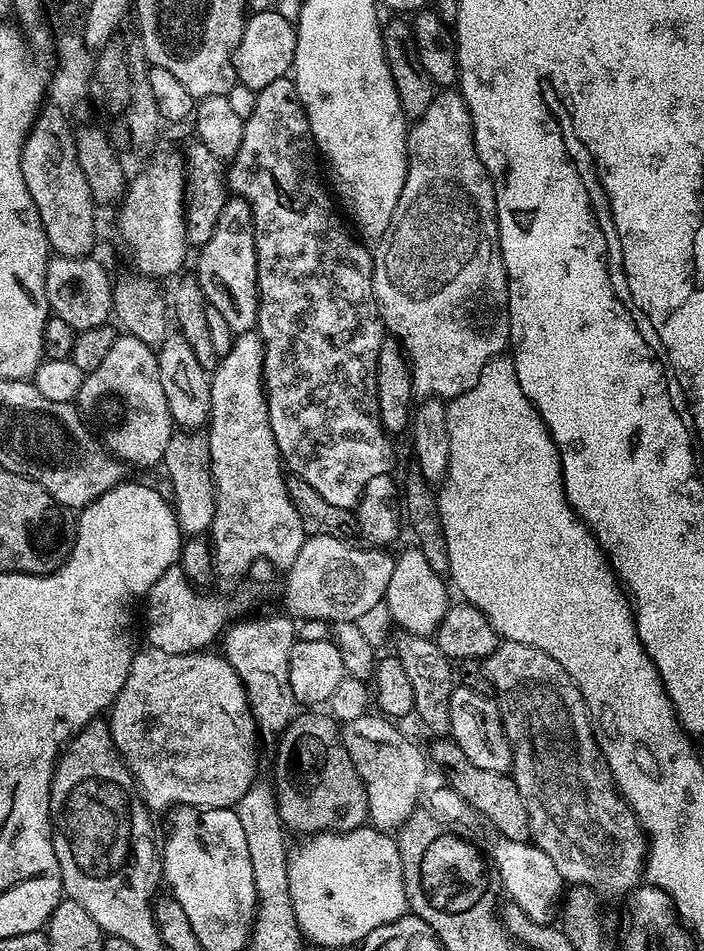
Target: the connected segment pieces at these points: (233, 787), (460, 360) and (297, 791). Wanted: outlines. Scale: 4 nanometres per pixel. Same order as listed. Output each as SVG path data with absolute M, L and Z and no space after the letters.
M148 646L137 651L132 657L130 674L126 674L126 682L122 686L120 695L112 703L110 709L110 731L112 733L112 745L117 748L124 758L125 764L132 769L132 777L136 780L140 790L140 797L144 799L149 813L167 813L169 810L185 804L191 808L231 808L240 803L240 800L257 783L256 776L256 736L258 729L256 721L248 707L248 691L245 690L243 682L238 678L234 666L225 660L223 655L211 656L211 651L201 650L199 652L187 652L186 654L166 654L162 650Z
M440 90L437 91L435 98L430 102L430 106L426 109L426 114L419 116L408 130L408 173L406 174L406 182L402 186L402 194L398 194L398 206L394 206L394 218L390 218L390 226L386 226L386 234L382 234L382 238L375 245L374 259L372 261L372 289L376 295L376 304L380 307L380 317L384 319L384 326L389 337L399 341L400 347L403 349L404 355L407 357L408 367L411 368L412 390L417 397L420 398L439 398L445 402L451 402L463 392L469 392L474 386L474 382L478 382L478 378L482 374L484 367L501 355L509 347L508 338L508 275L506 274L506 266L502 262L502 254L500 253L500 231L498 230L498 214L496 213L496 191L492 185L492 180L488 177L486 166L478 158L478 150L474 146L474 134L472 133L472 119L470 118L470 110L466 106L466 102L460 97L459 91L456 90Z
M304 710L293 716L278 740L274 791L285 829L315 834L365 827L369 819L368 795L344 745L341 725L327 711Z

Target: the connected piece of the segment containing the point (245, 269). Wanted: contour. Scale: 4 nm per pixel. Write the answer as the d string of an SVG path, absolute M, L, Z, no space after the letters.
M238 195L228 199L218 214L210 242L203 244L199 252L194 279L200 285L208 307L218 310L218 314L226 318L226 326L230 326L232 333L253 331L260 305L260 291L252 205Z

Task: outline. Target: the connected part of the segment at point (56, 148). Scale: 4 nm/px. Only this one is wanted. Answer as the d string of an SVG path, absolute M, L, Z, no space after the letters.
M45 103L28 137L22 146L22 178L26 178L26 190L34 198L34 206L38 206L38 214L42 218L42 226L46 230L48 247L57 256L87 256L96 244L96 211L98 205L90 194L90 186L86 182L86 174L82 174L82 166L76 153L76 134L71 124L69 113L63 112L54 104Z

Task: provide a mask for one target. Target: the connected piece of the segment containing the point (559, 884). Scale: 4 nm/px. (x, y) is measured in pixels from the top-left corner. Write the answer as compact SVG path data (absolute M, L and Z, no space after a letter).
M496 838L492 844L490 860L496 863L496 872L508 891L507 899L518 905L534 923L551 925L557 919L558 909L562 904L562 897L566 892L566 881L558 874L558 866L550 862L548 855L529 842L514 842L503 838Z

